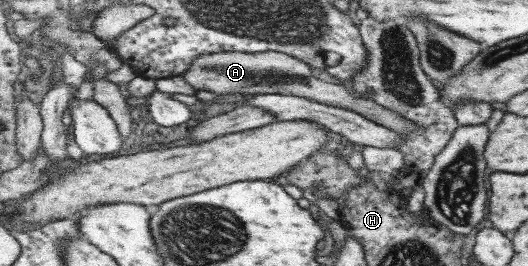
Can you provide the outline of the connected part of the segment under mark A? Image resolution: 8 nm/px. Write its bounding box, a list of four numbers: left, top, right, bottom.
[181,52,421,132]

